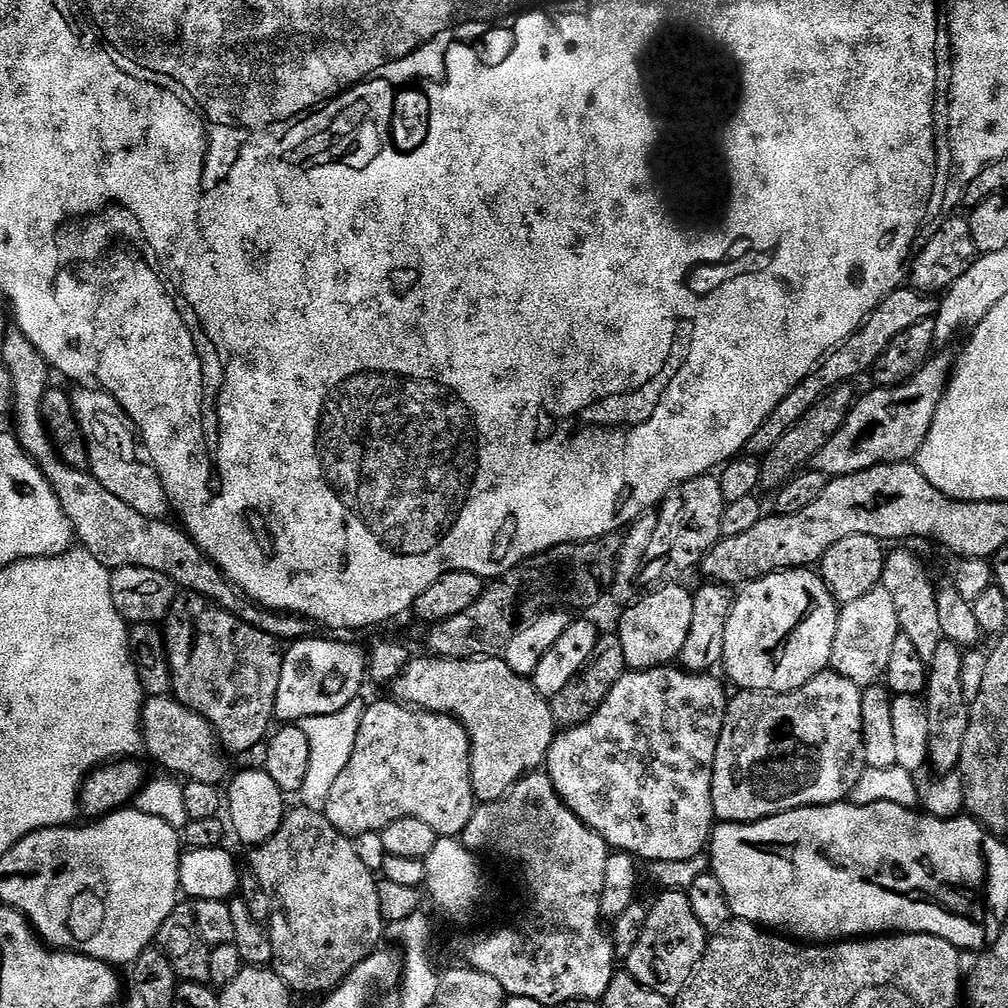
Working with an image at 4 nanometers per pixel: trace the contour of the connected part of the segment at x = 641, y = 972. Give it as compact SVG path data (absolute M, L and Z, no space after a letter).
M664 890L659 894L661 896L650 904L646 926L642 926L642 934L626 959L626 971L642 986L675 998L694 974L710 936L704 931L702 922L698 922L688 901L687 891Z

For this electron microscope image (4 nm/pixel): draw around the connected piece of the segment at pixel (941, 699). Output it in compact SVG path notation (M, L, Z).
M946 639L938 642L938 651L934 653L934 658L927 661L928 687L926 689L926 703L930 714L928 764L940 774L955 773L960 767L962 738L966 738L970 707L969 701L964 699L964 691L962 690L963 665L964 652L961 645Z

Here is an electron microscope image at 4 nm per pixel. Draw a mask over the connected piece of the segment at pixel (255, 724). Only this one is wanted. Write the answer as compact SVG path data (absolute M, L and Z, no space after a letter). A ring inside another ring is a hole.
M181 591L177 595L168 615L162 621L162 631L172 671L171 695L202 718L206 718L206 722L210 722L210 726L219 736L221 745L229 753L248 752L256 747L259 749L274 724L278 682L282 682L284 665L285 649L281 641L242 622L242 618L234 618L234 614L197 592Z

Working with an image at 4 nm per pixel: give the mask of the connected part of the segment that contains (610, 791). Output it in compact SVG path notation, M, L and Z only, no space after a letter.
M665 666L663 668L648 668L644 672L634 672L631 670L625 671L624 677L620 679L615 686L610 690L610 694L606 694L606 700L598 706L598 710L585 724L579 724L573 728L563 729L552 741L550 750L548 751L548 759L546 761L546 771L548 777L554 782L554 790L558 790L558 794L564 800L564 804L570 810L574 810L574 814L578 814L578 818L582 818L582 822L586 822L586 826L590 826L590 830L594 830L597 834L608 843L609 849L617 852L628 852L636 857L637 861L644 862L682 862L689 860L695 856L701 855L709 847L712 839L712 830L714 827L714 817L712 815L712 775L714 774L714 758L718 754L718 738L722 734L722 726L724 719L728 713L728 702L730 699L729 693L724 693L724 688L715 680L715 675L705 674L703 672L686 672L679 666Z

